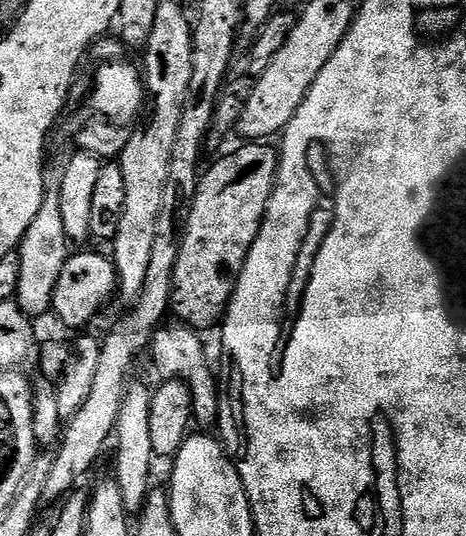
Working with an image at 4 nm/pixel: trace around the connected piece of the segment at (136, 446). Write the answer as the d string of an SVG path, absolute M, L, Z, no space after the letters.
M134 381L125 391L123 408L119 408L119 420L115 431L115 446L117 442L117 475L115 481L123 496L126 515L140 515L141 509L149 498L151 483L149 477L153 474L155 455L151 448L151 400L153 395L150 387Z

